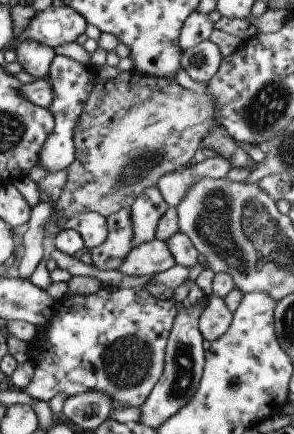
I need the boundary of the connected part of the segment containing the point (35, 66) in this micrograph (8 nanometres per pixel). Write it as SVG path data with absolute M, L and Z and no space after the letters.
M24 41L17 46L16 60L23 70L34 76L37 80L43 79L47 74L49 64L54 58L53 48L40 41Z

